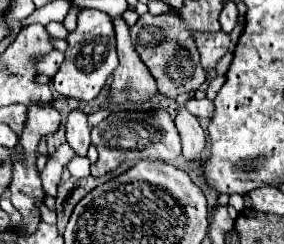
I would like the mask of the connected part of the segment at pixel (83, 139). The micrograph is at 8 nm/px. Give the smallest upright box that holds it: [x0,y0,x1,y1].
[67,111,91,157]

